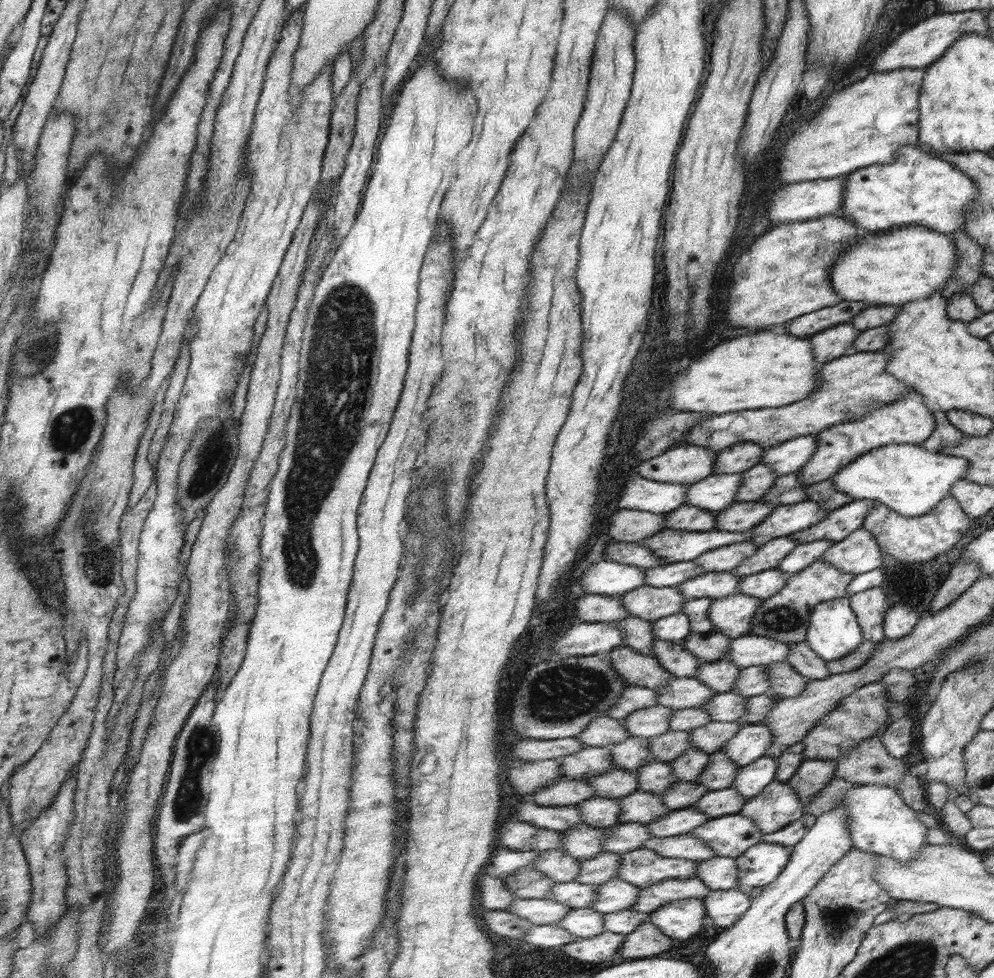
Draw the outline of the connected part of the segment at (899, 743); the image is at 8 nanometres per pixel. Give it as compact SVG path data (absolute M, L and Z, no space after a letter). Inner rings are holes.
M905 714L902 718L892 721L880 732L885 750L896 759L903 759L912 750L914 720Z

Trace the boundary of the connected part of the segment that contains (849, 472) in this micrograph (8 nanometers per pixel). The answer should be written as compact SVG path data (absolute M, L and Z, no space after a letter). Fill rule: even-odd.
M890 444L870 450L844 466L830 478L838 491L849 494L853 500L878 501L898 514L922 516L934 509L942 498L950 495L952 486L964 479L970 463L964 458L935 453L912 444Z

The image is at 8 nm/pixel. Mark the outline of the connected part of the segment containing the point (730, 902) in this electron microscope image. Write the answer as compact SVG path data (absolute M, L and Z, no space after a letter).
M738 888L732 890L713 890L703 899L706 916L712 918L716 926L730 928L738 922L752 905L752 898L747 896L746 890Z

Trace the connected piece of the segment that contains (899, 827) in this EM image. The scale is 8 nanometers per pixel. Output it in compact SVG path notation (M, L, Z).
M878 784L856 786L848 794L844 794L838 807L844 807L848 811L846 827L850 829L853 847L860 850L890 856L904 864L914 860L920 854L920 850L928 844L926 841L928 828L918 821L918 814L913 807L890 786L878 786Z

